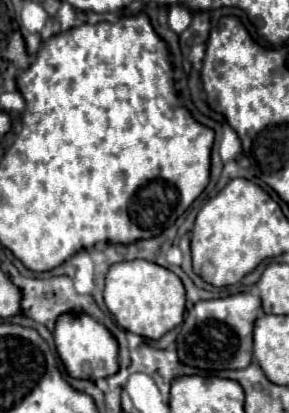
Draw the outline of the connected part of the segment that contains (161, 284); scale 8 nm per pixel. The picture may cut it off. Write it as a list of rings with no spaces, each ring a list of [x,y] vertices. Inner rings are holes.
[[[130,260],[118,262],[108,270],[104,302],[116,316],[120,328],[150,340],[158,340],[184,320],[186,292],[182,280],[172,270],[148,260]]]

